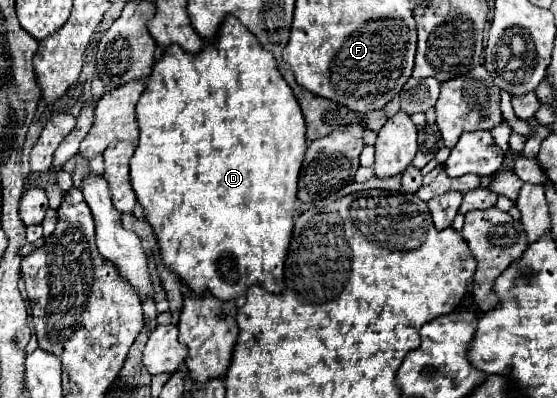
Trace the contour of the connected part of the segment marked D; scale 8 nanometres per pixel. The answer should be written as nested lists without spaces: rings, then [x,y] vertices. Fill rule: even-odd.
[[[227,17],[219,29],[219,37],[213,43],[209,43],[199,55],[189,55],[177,45],[165,51],[165,55],[155,63],[147,87],[137,103],[137,119],[141,133],[139,133],[139,145],[131,157],[131,183],[137,193],[137,201],[143,205],[143,217],[153,227],[165,267],[169,267],[199,297],[213,295],[223,301],[235,301],[241,295],[245,295],[251,285],[259,285],[269,293],[281,293],[285,257],[293,235],[295,201],[299,189],[297,181],[307,151],[307,137],[305,137],[305,119],[301,115],[301,107],[293,91],[287,87],[281,71],[277,69],[275,57],[261,47],[257,37],[245,25],[241,25],[235,17]]]

